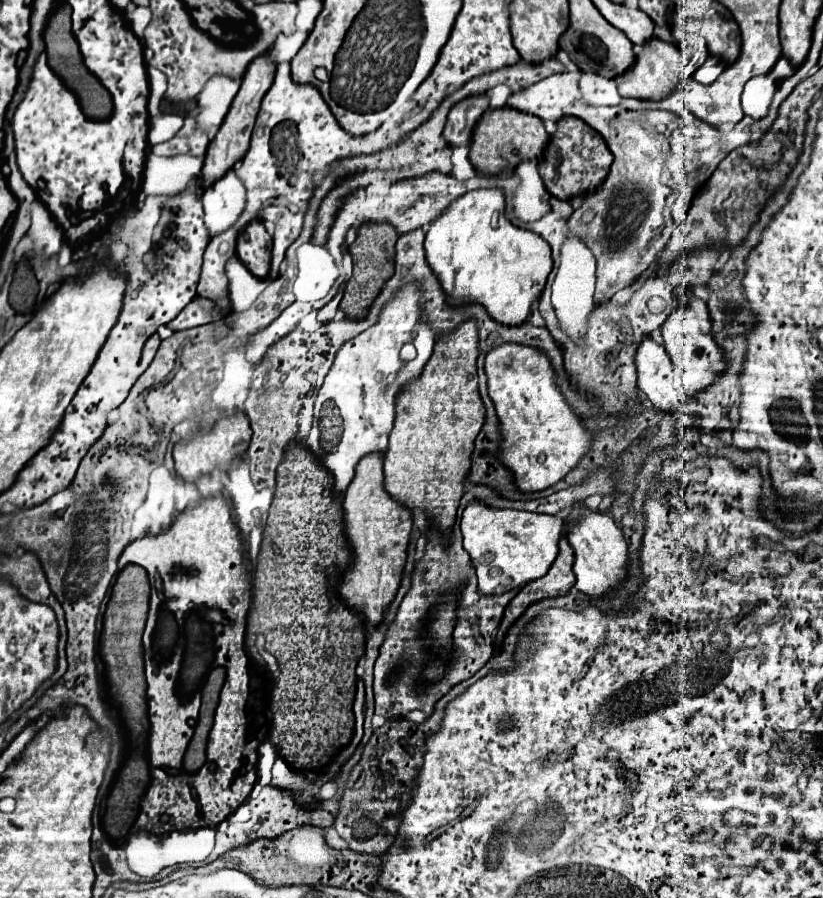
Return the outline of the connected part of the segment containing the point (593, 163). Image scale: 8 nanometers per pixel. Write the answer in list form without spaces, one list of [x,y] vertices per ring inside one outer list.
[[[566,117],[564,121],[558,121],[556,137],[550,139],[546,153],[542,161],[538,163],[538,171],[542,175],[542,181],[546,189],[558,197],[558,199],[574,199],[584,193],[590,193],[592,189],[600,187],[600,181],[608,177],[608,169],[612,165],[612,153],[606,147],[602,135],[588,127],[580,119]]]

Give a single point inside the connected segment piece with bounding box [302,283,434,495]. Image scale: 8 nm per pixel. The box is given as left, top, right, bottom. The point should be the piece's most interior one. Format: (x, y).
(353, 415)

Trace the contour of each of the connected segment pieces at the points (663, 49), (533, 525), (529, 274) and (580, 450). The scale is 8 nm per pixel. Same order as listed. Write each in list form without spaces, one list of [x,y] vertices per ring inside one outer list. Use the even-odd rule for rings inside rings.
[[[662,39],[648,41],[642,47],[642,51],[638,53],[634,67],[628,73],[624,73],[616,79],[618,91],[620,91],[622,97],[634,97],[634,99],[644,99],[644,101],[660,101],[664,97],[668,97],[668,93],[674,93],[688,79],[688,73],[684,69],[688,59],[690,57],[684,55],[678,47],[672,47],[672,45],[664,43]]]
[[[470,503],[462,517],[464,549],[472,557],[482,595],[502,595],[548,573],[558,555],[558,541],[564,521],[558,515],[542,515],[514,509],[492,509],[482,503]]]
[[[476,189],[456,199],[444,215],[440,215],[428,229],[426,261],[438,277],[442,291],[448,295],[450,307],[462,307],[468,303],[480,303],[492,321],[502,325],[522,325],[532,313],[534,301],[542,295],[546,279],[552,271],[550,245],[536,233],[514,227],[504,215],[504,195],[500,189]]]
[[[502,343],[486,355],[484,371],[488,377],[488,395],[494,401],[500,421],[500,463],[506,463],[506,469],[512,471],[514,483],[522,493],[534,493],[552,487],[572,467],[576,467],[576,463],[588,451],[592,435],[582,427],[582,421],[574,415],[572,407],[564,401],[560,389],[556,387],[556,373],[548,357],[542,351],[526,345]]]

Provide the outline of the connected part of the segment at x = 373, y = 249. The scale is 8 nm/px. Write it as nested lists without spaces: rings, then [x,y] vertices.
[[[382,223],[382,225],[364,225],[356,237],[356,241],[350,245],[350,255],[354,259],[354,273],[350,281],[346,283],[344,289],[344,299],[340,301],[340,309],[344,311],[346,317],[366,317],[372,301],[378,297],[380,289],[392,277],[394,269],[394,245],[396,245],[398,233],[392,225]]]

